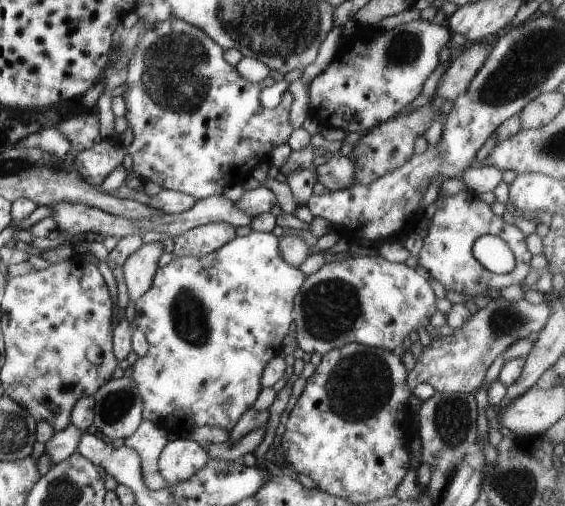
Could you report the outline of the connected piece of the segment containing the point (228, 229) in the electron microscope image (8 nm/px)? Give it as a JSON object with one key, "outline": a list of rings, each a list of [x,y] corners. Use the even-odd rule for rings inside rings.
{"outline":[[[225,222],[203,224],[175,237],[173,257],[203,257],[235,237],[235,228]]]}

